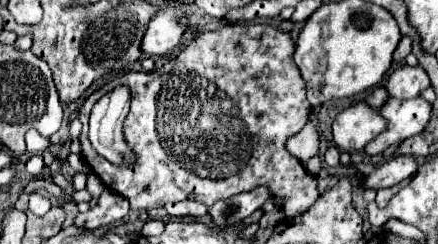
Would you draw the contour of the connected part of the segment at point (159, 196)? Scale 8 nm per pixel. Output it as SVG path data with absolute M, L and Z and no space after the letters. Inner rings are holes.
M229 23L221 29L197 35L177 57L165 61L155 71L131 71L109 81L89 95L79 111L79 119L83 123L83 131L79 135L83 161L109 191L123 195L131 203L131 209L139 211L185 199L213 207L217 201L267 185L273 195L285 197L283 213L287 217L305 213L319 197L319 191L317 179L309 175L299 159L285 149L287 139L305 127L311 113L311 103L305 97L305 81L293 61L293 49L293 39L271 25ZM117 85L127 85L131 89L131 111L125 119L125 139L137 155L137 163L133 167L117 167L105 157L99 157L87 137L91 107L103 97L103 93Z

